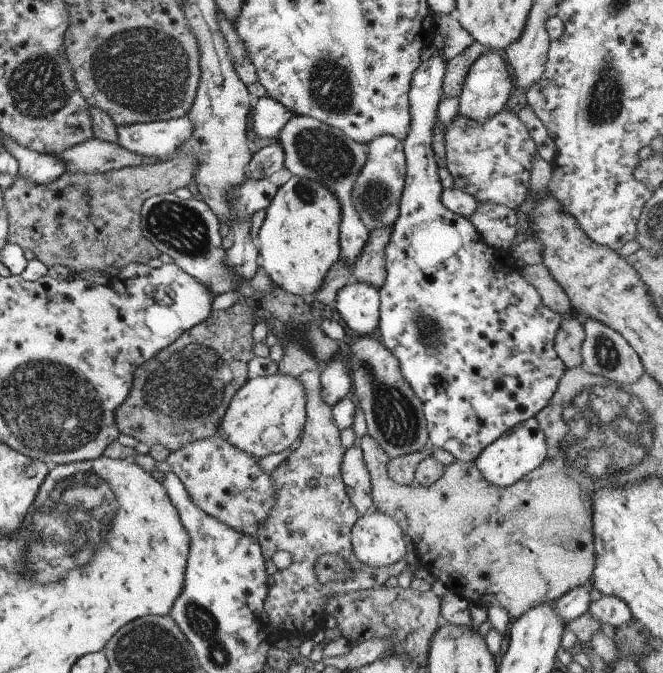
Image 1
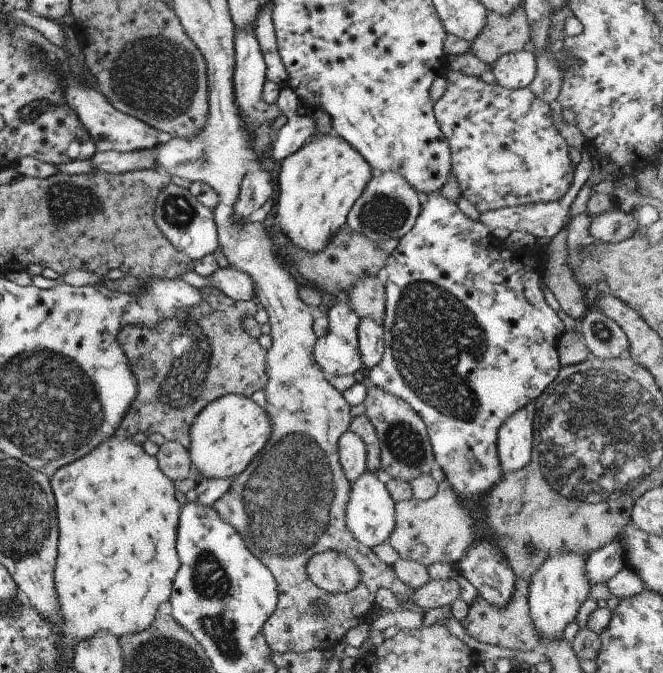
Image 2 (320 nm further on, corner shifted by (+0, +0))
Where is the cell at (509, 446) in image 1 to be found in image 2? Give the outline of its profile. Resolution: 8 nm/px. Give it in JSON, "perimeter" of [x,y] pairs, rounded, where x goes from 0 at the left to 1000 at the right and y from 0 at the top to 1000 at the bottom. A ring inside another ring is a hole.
{"perimeter":[[[805,596],[760,624],[748,648],[748,673],[757,701],[789,695],[805,676],[802,663]]]}

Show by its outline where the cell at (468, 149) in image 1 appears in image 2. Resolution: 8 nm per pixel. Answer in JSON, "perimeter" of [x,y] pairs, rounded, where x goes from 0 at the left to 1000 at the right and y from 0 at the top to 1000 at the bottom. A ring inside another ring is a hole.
{"perimeter":[[[668,104],[673,119],[673,126],[668,140],[653,153],[652,165],[664,190],[667,201],[673,205],[676,221],[679,226],[679,259],[689,269],[694,288],[701,293],[716,312],[725,318],[735,314],[745,314],[759,308],[775,308],[780,305],[804,303],[804,302],[827,302],[843,297],[858,279],[863,264],[866,263],[866,247],[861,245],[855,233],[855,214],[834,186],[831,177],[831,165],[828,156],[814,146],[810,146],[801,132],[786,129],[781,132],[766,132],[754,129],[750,123],[735,125],[724,119],[722,114],[701,111],[689,104]]]}

